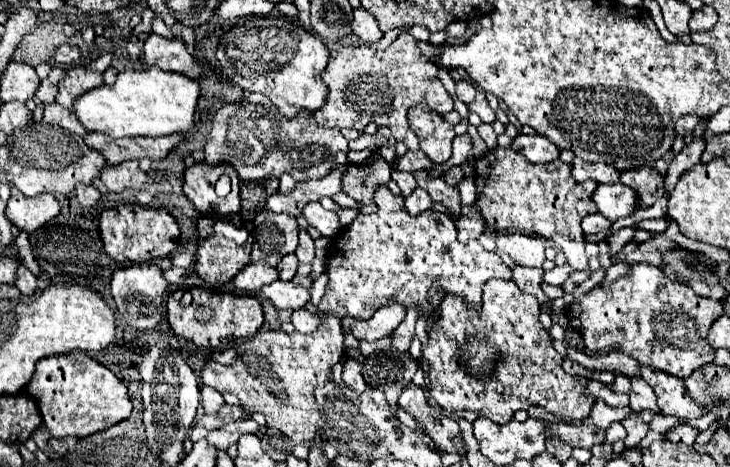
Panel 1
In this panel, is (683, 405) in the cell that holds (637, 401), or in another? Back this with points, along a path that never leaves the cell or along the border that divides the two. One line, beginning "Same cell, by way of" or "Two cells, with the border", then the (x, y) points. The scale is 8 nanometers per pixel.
Two cells, with the border (639, 376), (654, 390), (660, 414)

